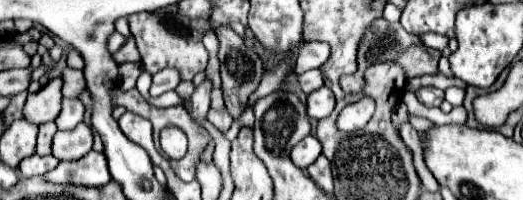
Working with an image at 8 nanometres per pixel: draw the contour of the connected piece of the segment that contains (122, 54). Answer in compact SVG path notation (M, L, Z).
M129 37L127 43L115 53L115 61L117 61L117 63L127 63L127 61L139 63L139 61L141 61L141 55L139 55L139 51L137 51L137 47L135 47L135 39L133 39L133 37Z

